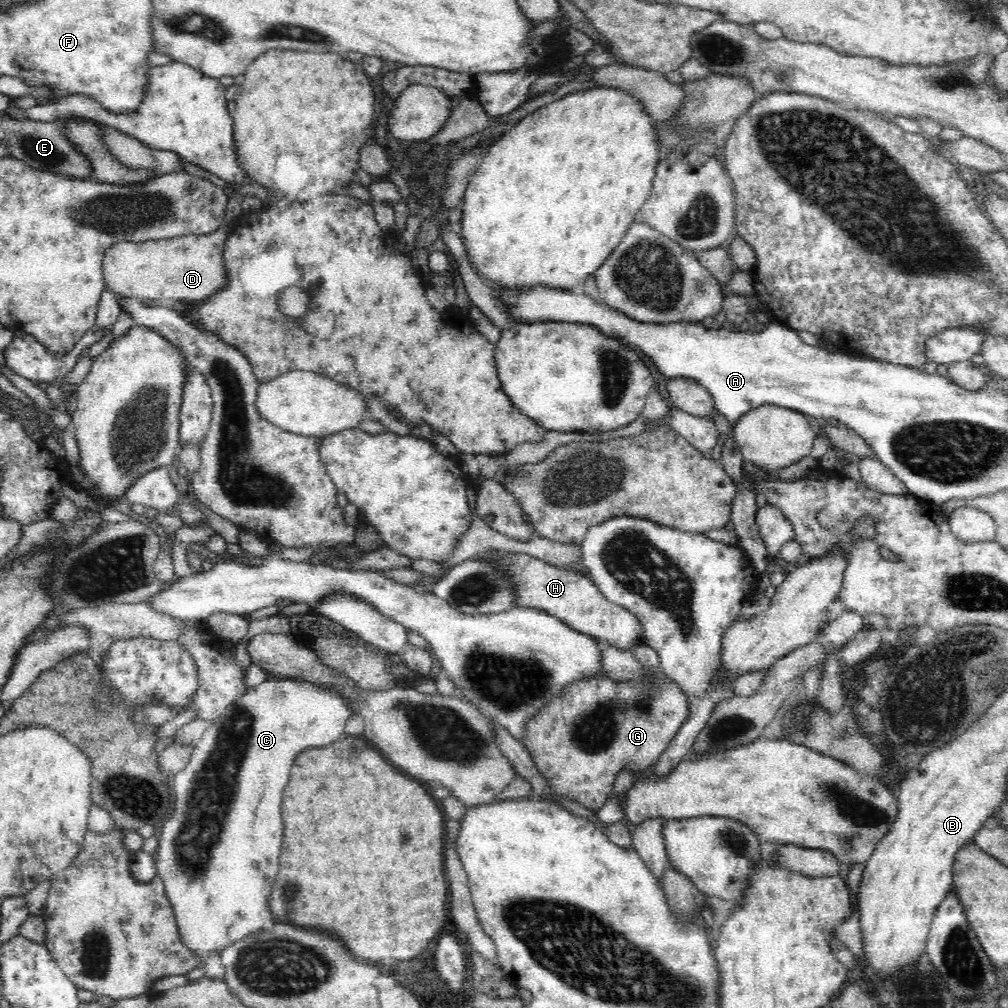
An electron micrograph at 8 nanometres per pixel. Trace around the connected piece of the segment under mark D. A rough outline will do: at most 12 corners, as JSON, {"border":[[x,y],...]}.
{"border":[[258,182],[229,197],[206,235],[112,244],[106,286],[119,296],[198,304],[225,287],[223,248],[241,202],[273,205]]}

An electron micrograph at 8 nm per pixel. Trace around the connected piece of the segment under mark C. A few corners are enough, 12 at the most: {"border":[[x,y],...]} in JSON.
{"border":[[269,678],[173,778],[154,852],[199,962],[274,920],[293,760],[354,709]]}

